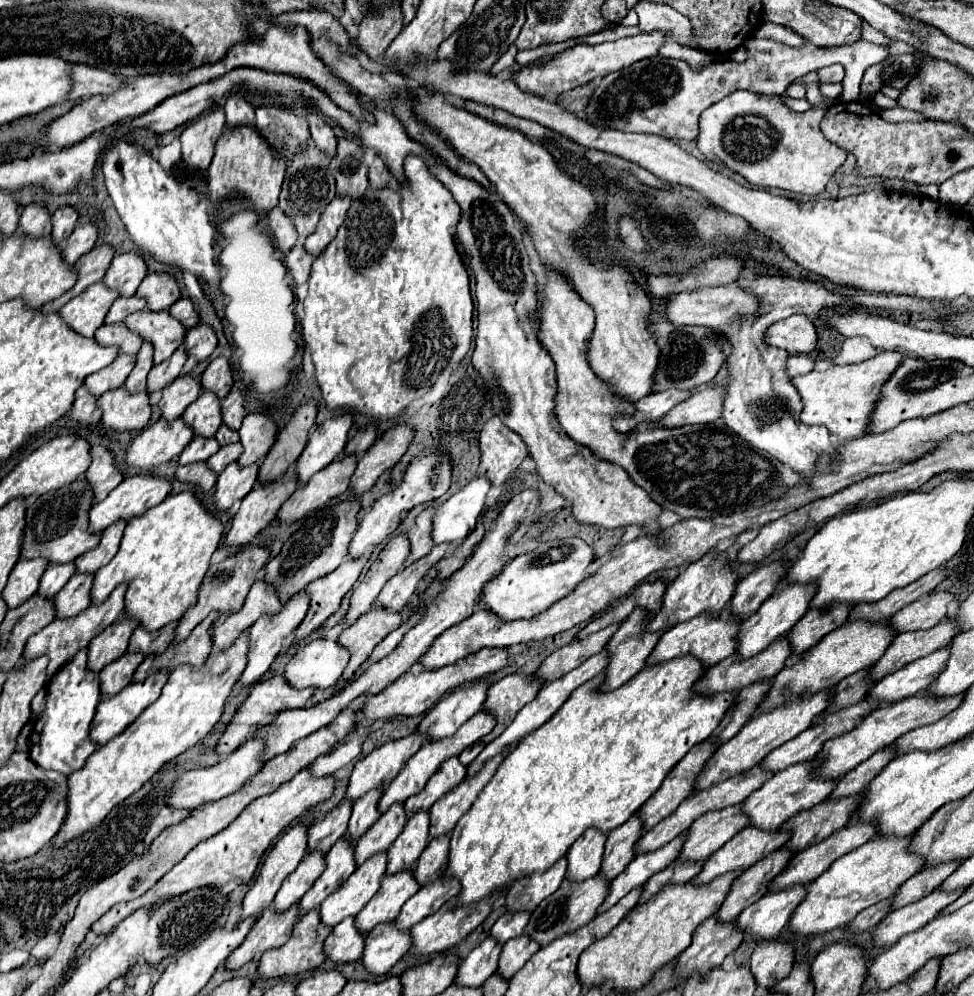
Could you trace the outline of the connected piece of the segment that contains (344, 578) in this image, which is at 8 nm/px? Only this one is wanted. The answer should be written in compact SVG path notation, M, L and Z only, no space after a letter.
M366 556L358 560L344 560L334 572L308 584L306 592L310 594L310 610L296 630L296 640L306 638L312 630L316 630L328 616L332 616L340 608L342 596L354 586L366 560Z

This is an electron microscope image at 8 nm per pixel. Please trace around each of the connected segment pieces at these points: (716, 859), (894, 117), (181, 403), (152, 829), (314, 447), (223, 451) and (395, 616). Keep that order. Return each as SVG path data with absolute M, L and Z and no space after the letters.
M748 826L742 832L738 832L730 842L726 842L718 852L714 852L714 856L706 860L702 872L692 882L704 884L730 870L746 870L758 860L762 860L762 856L768 856L776 848L784 846L788 842L788 836L790 832L780 832L780 828L764 832L760 828Z
M896 106L896 108L890 108L890 110L882 110L882 118L888 120L888 122L902 122L902 120L910 120L910 122L926 122L928 118L920 112L914 112L914 110L906 110L902 106Z
M192 374L178 376L174 382L170 382L162 390L162 398L158 402L162 418L174 420L174 418L182 416L186 406L192 404L200 394L202 394L200 376L192 376Z
M164 806L164 808L158 812L158 816L148 824L146 834L144 834L144 838L142 838L142 844L150 846L152 840L154 840L154 838L156 838L156 836L166 828L166 826L176 824L176 820L182 820L184 814L188 814L188 812L190 812L190 810L174 810L174 808Z
M344 412L314 426L308 444L296 462L296 474L300 484L306 484L312 478L312 474L328 466L344 452L352 422L354 422L354 414Z
M236 442L236 444L226 444L226 446L222 446L214 456L208 458L208 466L210 466L212 470L216 470L216 474L220 474L230 462L238 460L240 454L242 454L242 444L240 444L240 442Z
M374 608L368 614L360 616L356 624L346 628L338 636L338 642L350 652L350 662L334 686L330 686L328 690L316 690L312 694L310 704L316 706L318 702L324 702L326 698L340 692L340 688L344 688L352 680L354 672L368 660L376 644L380 644L380 640L384 640L384 636L388 636L400 624L402 624L402 612L384 612L382 608Z

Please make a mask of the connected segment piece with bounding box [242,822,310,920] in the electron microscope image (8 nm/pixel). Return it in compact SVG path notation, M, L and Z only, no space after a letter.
M308 822L294 824L292 828L288 828L278 838L278 842L274 844L274 848L268 852L268 856L266 856L262 868L260 868L260 874L256 876L254 886L248 890L248 894L244 898L244 914L242 914L242 920L248 918L248 916L260 916L266 910L266 906L270 906L270 902L274 900L274 896L280 890L280 884L284 882L284 878L296 870L296 864L300 864L300 860L306 854L306 846L308 846L308 826L310 826Z

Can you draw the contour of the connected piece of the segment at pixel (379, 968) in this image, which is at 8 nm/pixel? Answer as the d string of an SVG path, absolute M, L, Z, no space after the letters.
M394 922L378 924L366 936L366 950L362 962L372 974L386 974L412 946L410 930L402 932L394 928Z

